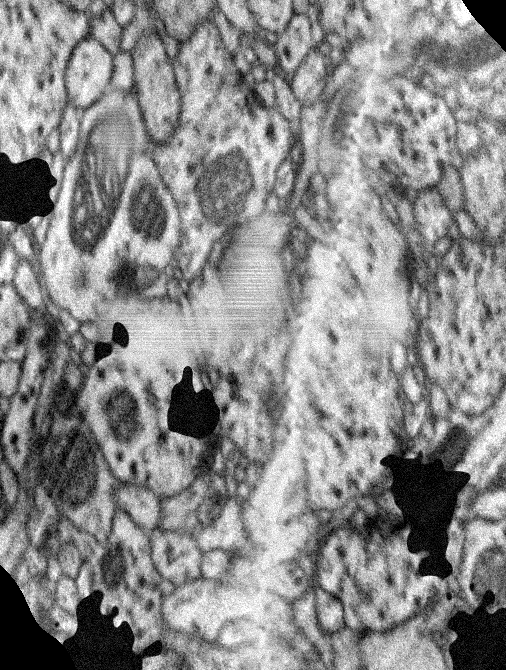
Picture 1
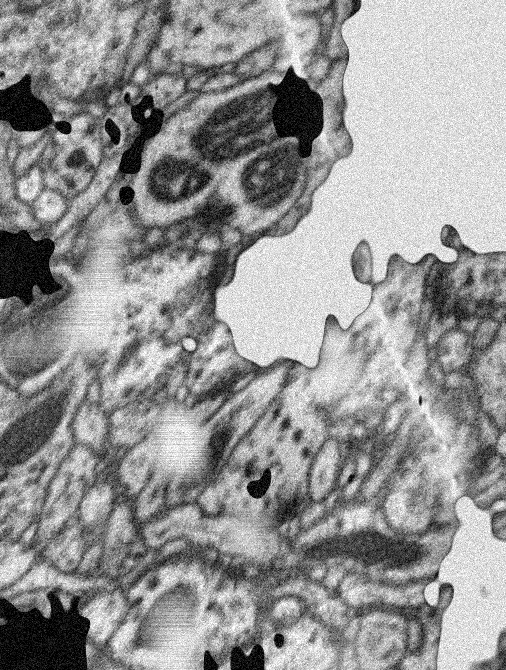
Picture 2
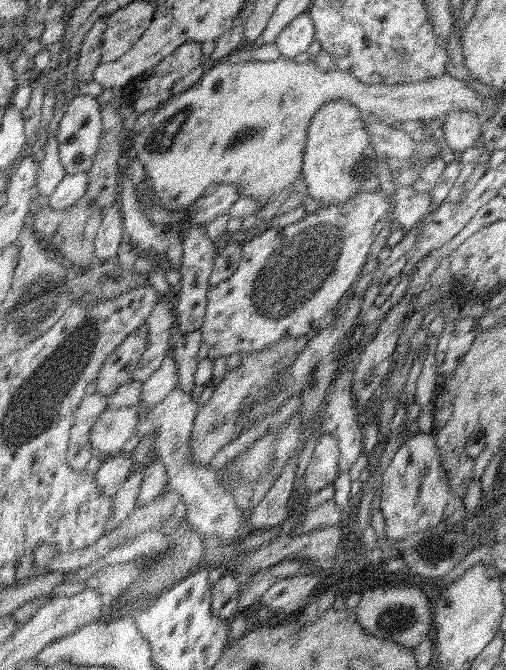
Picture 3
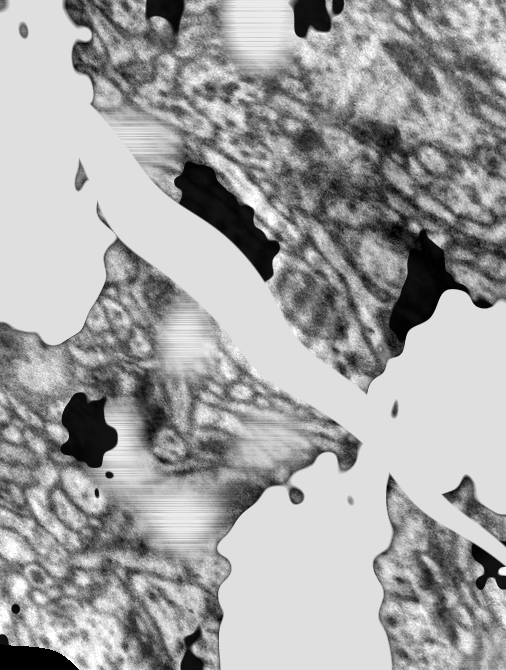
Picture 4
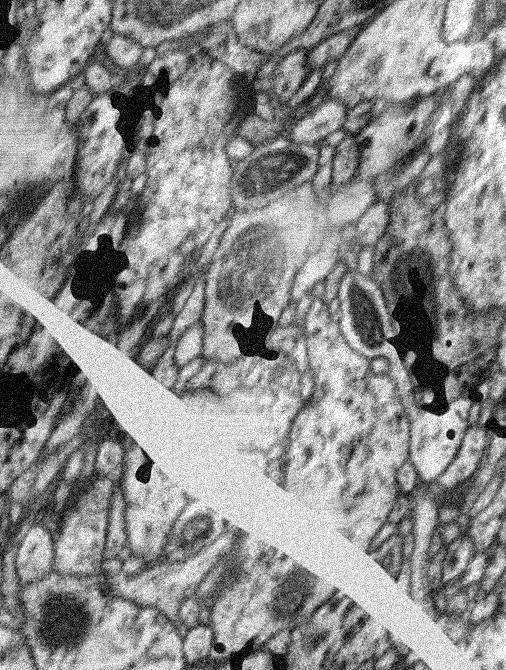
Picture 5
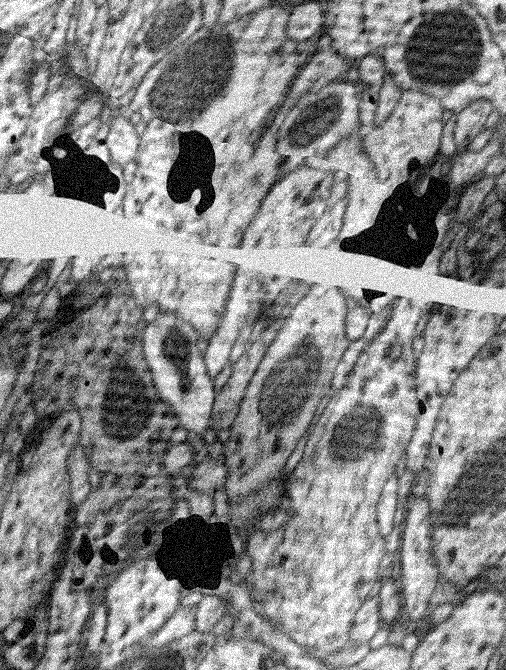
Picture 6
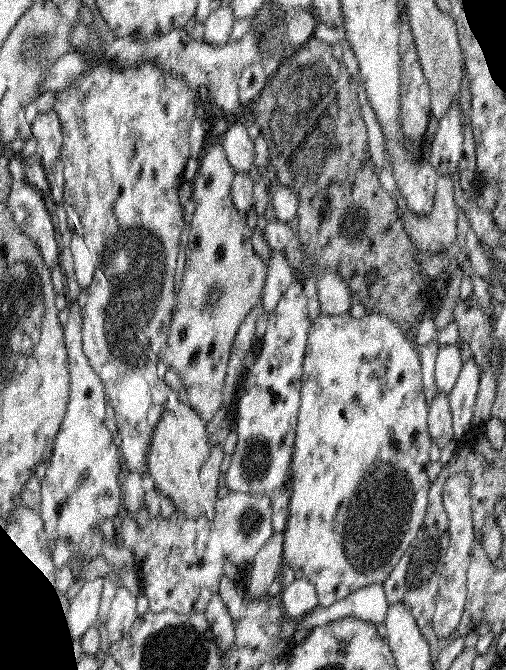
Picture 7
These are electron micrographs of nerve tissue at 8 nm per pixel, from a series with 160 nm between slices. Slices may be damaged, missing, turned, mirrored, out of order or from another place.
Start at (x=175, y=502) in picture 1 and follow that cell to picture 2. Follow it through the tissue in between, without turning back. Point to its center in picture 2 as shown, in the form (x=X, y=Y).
(x=129, y=425)

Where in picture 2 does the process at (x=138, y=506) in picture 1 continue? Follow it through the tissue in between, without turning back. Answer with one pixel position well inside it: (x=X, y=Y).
(x=90, y=424)

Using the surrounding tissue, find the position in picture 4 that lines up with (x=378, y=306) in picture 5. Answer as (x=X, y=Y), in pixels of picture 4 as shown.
(x=231, y=459)

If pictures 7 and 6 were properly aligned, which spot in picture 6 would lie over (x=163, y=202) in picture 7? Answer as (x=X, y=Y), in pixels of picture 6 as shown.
(x=300, y=498)

